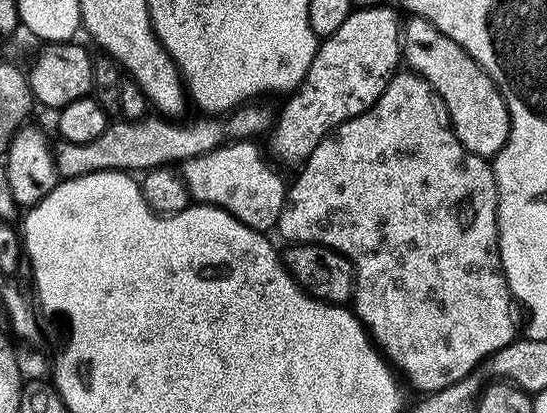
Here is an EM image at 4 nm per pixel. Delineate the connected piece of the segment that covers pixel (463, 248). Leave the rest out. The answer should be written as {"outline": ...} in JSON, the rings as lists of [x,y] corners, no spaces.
{"outline":[[[414,71],[396,73],[381,99],[377,99],[377,103],[373,103],[369,111],[341,123],[325,139],[321,139],[321,143],[317,143],[317,147],[307,156],[298,173],[299,178],[290,182],[287,201],[279,216],[277,233],[284,237],[284,242],[324,245],[351,260],[355,268],[353,312],[364,329],[371,334],[375,348],[398,370],[408,386],[411,384],[413,388],[420,389],[418,392],[423,395],[441,391],[457,383],[462,377],[476,372],[488,357],[501,351],[501,347],[505,347],[510,341],[516,340],[515,313],[511,310],[513,298],[499,258],[499,192],[495,170],[484,158],[473,155],[459,142],[440,98],[424,77]]]}

